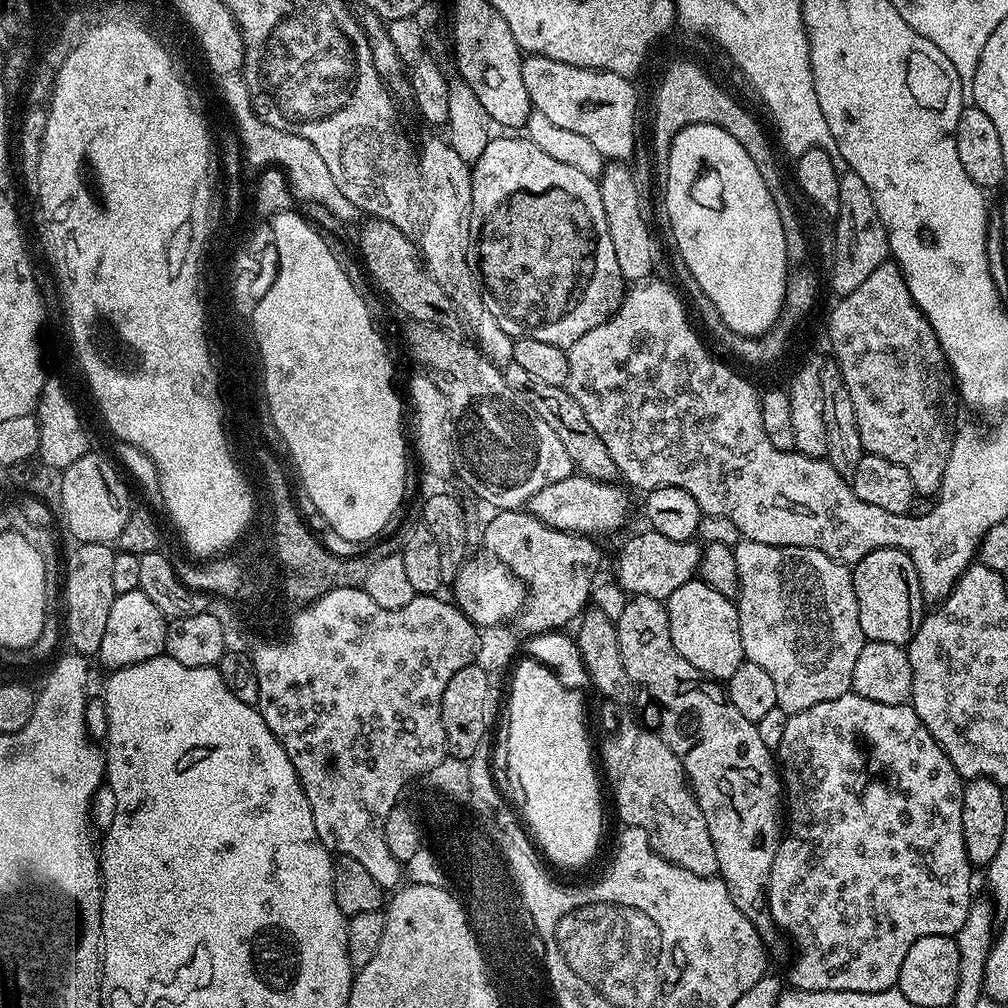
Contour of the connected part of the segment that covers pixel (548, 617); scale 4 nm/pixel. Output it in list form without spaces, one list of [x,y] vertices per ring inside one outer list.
[[[500,510],[484,528],[484,548],[493,560],[501,560],[515,576],[520,579],[530,595],[518,613],[521,633],[535,634],[567,629],[567,624],[577,619],[589,607],[594,585],[597,583],[596,571],[600,568],[600,550],[588,534],[563,532],[546,526],[534,518],[527,510]]]

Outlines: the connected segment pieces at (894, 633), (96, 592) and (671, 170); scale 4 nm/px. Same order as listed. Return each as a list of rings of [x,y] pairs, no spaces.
[[[879,548],[866,554],[866,558],[862,558],[852,568],[852,581],[854,582],[854,594],[858,598],[858,622],[862,626],[865,641],[890,642],[906,646],[914,638],[914,634],[918,634],[918,626],[926,615],[926,601],[920,592],[914,562],[910,562],[905,552],[897,548]]]
[[[77,543],[75,545],[76,549],[73,550],[72,553],[68,556],[68,569],[66,567],[62,572],[62,611],[64,610],[64,616],[62,612],[62,628],[66,633],[66,642],[68,638],[68,648],[71,651],[79,652],[81,656],[86,656],[89,658],[95,657],[97,653],[100,651],[100,647],[102,646],[102,638],[106,634],[106,621],[110,618],[110,606],[114,606],[114,598],[117,596],[116,591],[114,590],[114,586],[112,585],[112,563],[114,562],[114,558],[116,557],[116,552],[113,551],[109,545],[106,544],[82,544]]]
[[[688,124],[668,148],[668,177],[664,180],[664,208],[687,275],[696,279],[704,295],[714,302],[722,322],[744,336],[761,336],[775,326],[790,277],[782,218],[778,218],[778,206],[770,198],[770,190],[759,173],[761,165],[755,159],[738,138],[726,134],[718,125]]]

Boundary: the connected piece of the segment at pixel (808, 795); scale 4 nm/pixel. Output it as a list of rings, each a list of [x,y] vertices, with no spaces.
[[[855,694],[839,696],[830,702],[818,702],[818,706],[810,706],[810,710],[791,713],[786,722],[786,731],[782,737],[782,742],[778,749],[778,772],[782,777],[782,788],[786,793],[786,831],[783,833],[780,845],[774,858],[774,866],[770,870],[770,882],[768,883],[768,913],[771,914],[772,920],[780,929],[781,933],[792,935],[792,940],[796,943],[796,948],[800,953],[796,956],[796,965],[788,972],[788,980],[793,989],[801,992],[891,992],[896,988],[896,979],[902,966],[902,958],[906,958],[906,950],[918,942],[918,938],[927,936],[950,936],[955,937],[956,932],[966,922],[966,910],[970,910],[974,893],[972,893],[972,872],[973,865],[968,863],[966,854],[966,842],[962,838],[962,798],[964,797],[965,781],[954,770],[950,758],[934,742],[930,730],[918,718],[918,714],[912,709],[911,703],[907,704],[887,704],[886,702],[870,702],[870,698],[862,698]]]

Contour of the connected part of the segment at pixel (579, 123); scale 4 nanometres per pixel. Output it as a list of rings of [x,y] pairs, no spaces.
[[[531,54],[524,56],[522,62],[522,83],[526,86],[526,94],[530,94],[530,102],[535,112],[542,114],[545,118],[550,118],[550,122],[556,123],[557,126],[564,127],[565,130],[574,130],[578,134],[583,134],[590,143],[598,149],[598,154],[604,156],[608,162],[628,162],[631,161],[632,151],[636,148],[636,88],[631,79],[626,76],[619,76],[613,72],[599,72],[593,68],[579,68],[578,66],[570,66],[566,62],[554,62],[554,58],[546,58],[545,56],[533,56]]]

